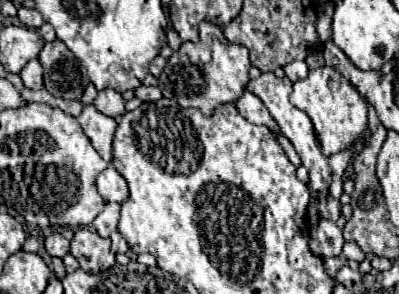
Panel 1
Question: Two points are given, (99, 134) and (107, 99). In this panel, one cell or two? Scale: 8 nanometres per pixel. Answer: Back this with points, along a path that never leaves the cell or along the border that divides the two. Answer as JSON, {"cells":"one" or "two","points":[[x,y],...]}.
{"cells":"two","points":[[93,104],[97,111],[100,111],[101,113],[104,113],[109,117],[114,117],[116,120],[118,120]]}

